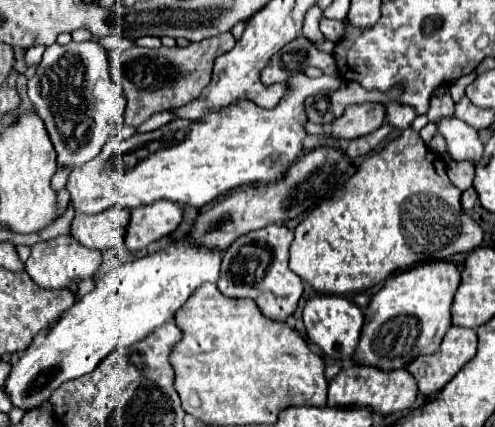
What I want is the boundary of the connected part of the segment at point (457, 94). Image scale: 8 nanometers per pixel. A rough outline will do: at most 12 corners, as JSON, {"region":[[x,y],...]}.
{"region":[[475,70],[451,83],[449,93],[455,103],[465,95],[465,87],[478,74]]}

